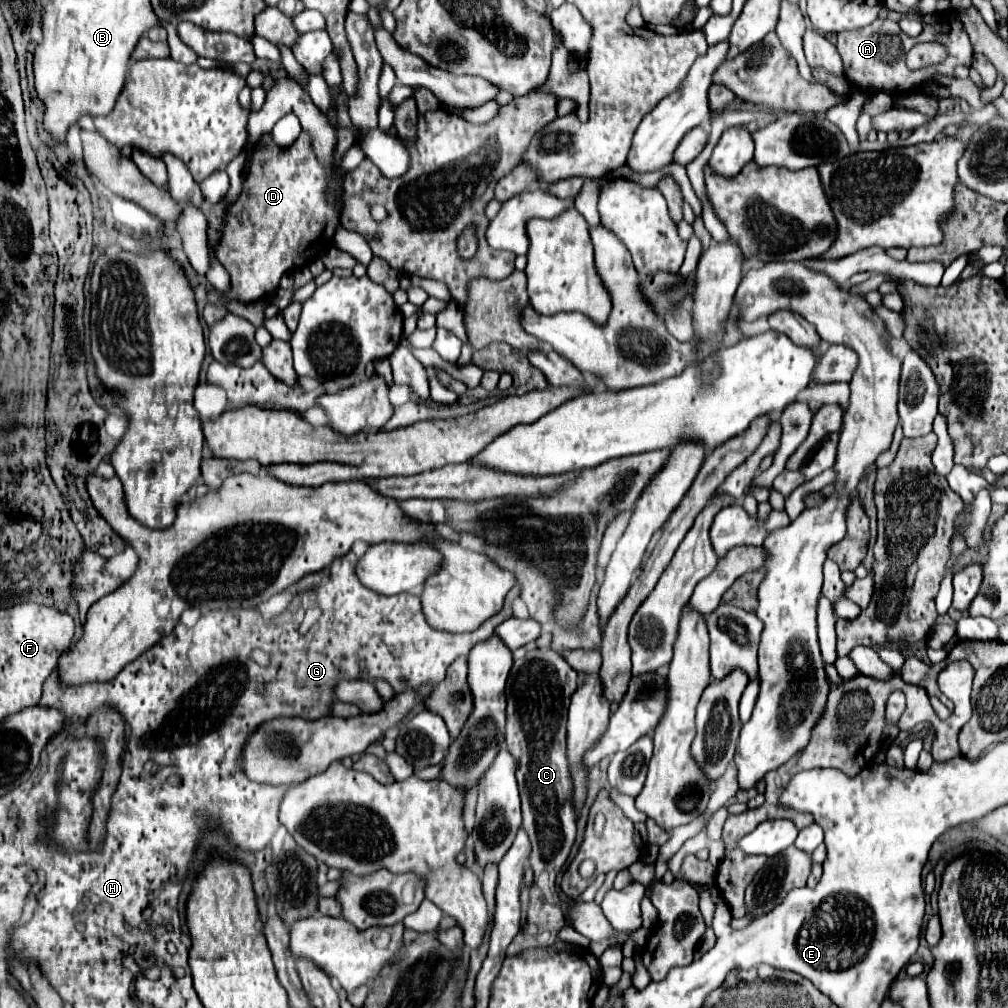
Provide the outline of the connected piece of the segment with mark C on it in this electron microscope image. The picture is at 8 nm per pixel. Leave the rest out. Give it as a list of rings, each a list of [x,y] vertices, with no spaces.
[[[531,649],[525,653],[523,659],[517,659],[509,673],[509,687],[507,687],[507,725],[505,725],[505,741],[509,753],[517,759],[517,783],[521,791],[523,803],[523,829],[531,841],[529,865],[535,873],[533,885],[529,889],[527,909],[521,919],[521,931],[511,941],[507,955],[515,955],[517,951],[529,947],[547,947],[553,945],[561,927],[565,927],[565,915],[559,905],[557,893],[557,875],[561,873],[571,847],[575,843],[575,811],[571,805],[571,779],[567,769],[567,755],[565,755],[565,739],[567,739],[567,705],[571,693],[577,689],[577,671],[563,659],[561,653],[553,649]]]

